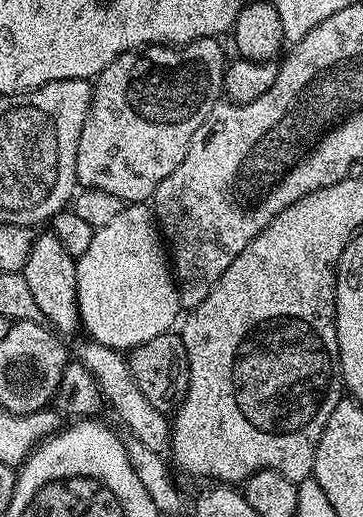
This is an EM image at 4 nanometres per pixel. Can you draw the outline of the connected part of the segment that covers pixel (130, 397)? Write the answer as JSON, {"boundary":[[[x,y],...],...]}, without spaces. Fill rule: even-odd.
{"boundary":[[[83,340],[81,344],[72,345],[71,352],[97,380],[104,401],[109,408],[110,406],[113,408],[118,418],[129,428],[131,436],[136,441],[145,444],[147,448],[164,453],[170,447],[170,421],[164,413],[147,403],[132,377],[126,357],[120,351],[90,340]]]}

